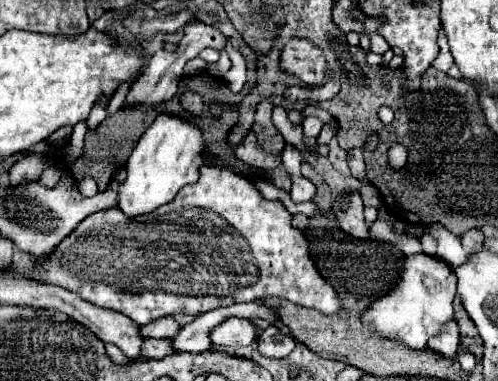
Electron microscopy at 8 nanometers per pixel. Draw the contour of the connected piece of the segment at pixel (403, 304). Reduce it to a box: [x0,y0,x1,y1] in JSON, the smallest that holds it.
[363,254,457,348]

